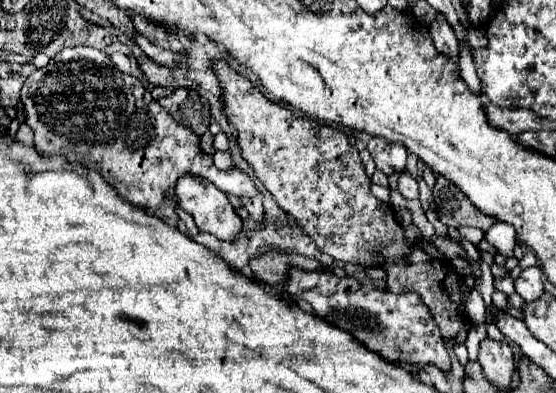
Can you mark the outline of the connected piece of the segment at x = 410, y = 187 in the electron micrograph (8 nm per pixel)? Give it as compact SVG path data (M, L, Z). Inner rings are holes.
M404 172L398 180L398 192L408 198L408 200L414 200L418 198L418 184L416 184L416 178L410 174L410 172Z

